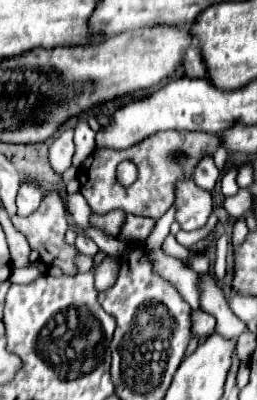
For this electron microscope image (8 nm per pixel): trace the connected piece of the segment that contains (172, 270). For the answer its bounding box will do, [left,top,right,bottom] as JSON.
[146,205,200,309]

